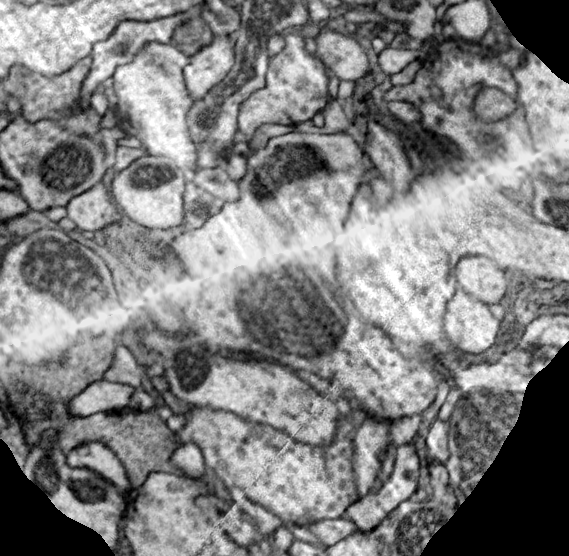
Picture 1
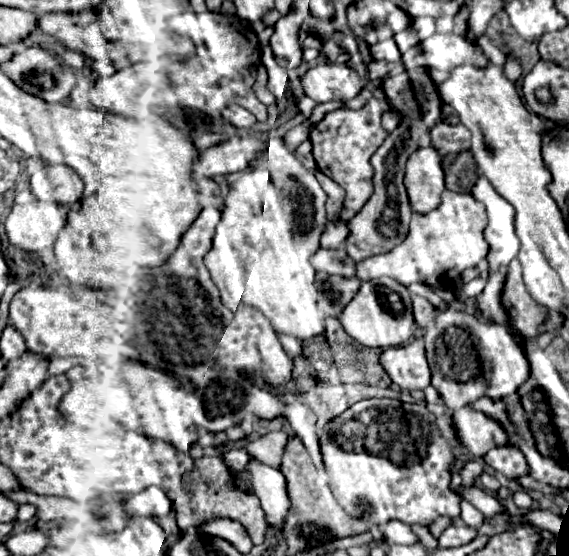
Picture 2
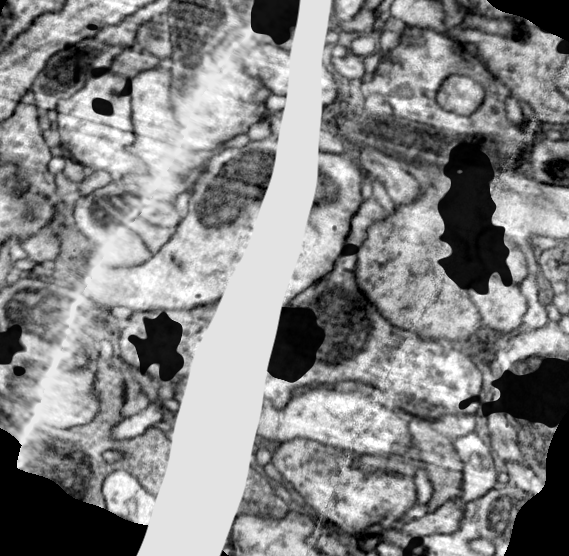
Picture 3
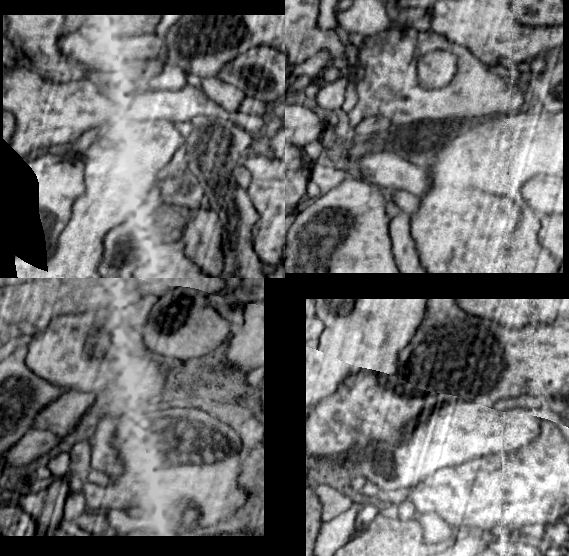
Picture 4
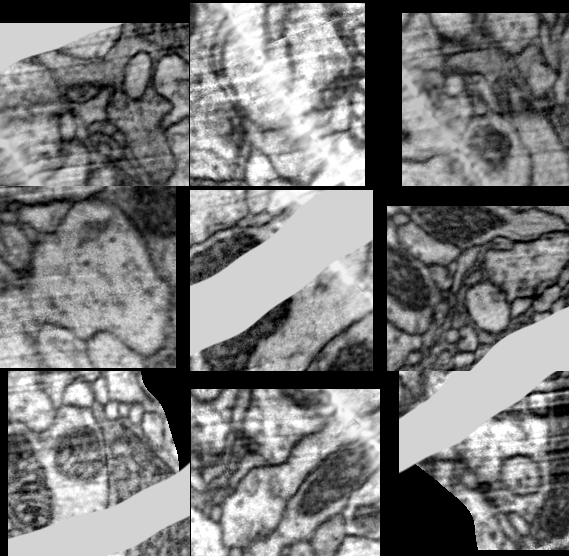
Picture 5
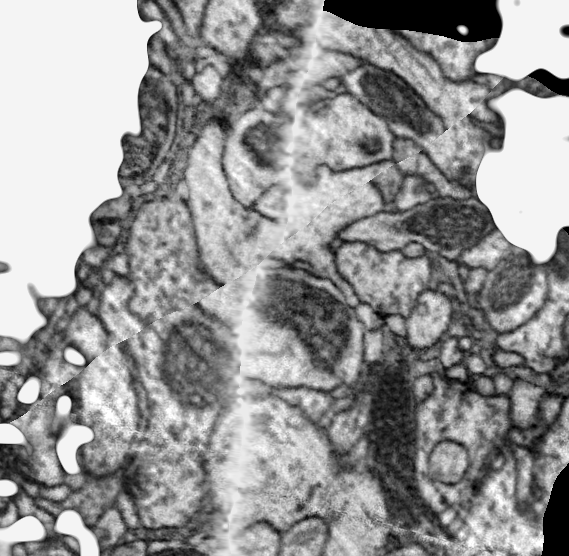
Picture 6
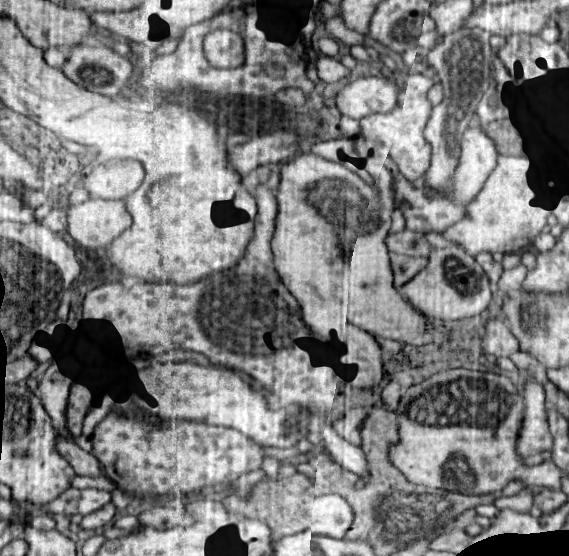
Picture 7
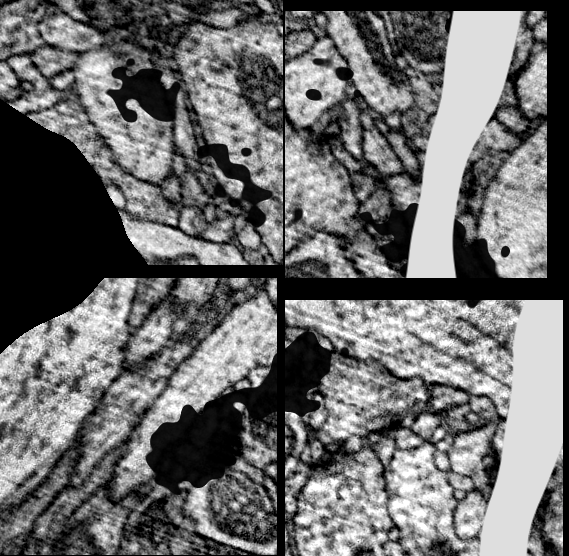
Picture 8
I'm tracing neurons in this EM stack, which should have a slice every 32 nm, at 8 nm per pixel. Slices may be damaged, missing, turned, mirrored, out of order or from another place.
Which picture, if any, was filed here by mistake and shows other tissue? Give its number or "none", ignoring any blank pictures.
8

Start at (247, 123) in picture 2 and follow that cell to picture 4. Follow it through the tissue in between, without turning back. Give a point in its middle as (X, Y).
(373, 124)

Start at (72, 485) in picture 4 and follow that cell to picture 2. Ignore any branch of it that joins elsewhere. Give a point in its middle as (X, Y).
(474, 469)

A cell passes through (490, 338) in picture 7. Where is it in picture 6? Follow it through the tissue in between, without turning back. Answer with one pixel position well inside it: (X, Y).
(208, 82)

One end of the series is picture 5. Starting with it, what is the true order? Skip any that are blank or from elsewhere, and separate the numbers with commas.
5, 6, 3, 7, 4, 1, 2

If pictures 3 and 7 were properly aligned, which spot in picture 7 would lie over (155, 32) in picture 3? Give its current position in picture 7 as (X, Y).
(495, 102)

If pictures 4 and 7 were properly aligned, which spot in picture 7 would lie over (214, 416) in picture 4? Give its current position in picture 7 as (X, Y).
(426, 378)

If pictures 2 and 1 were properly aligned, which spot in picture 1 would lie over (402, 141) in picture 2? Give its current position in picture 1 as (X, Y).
(251, 48)

